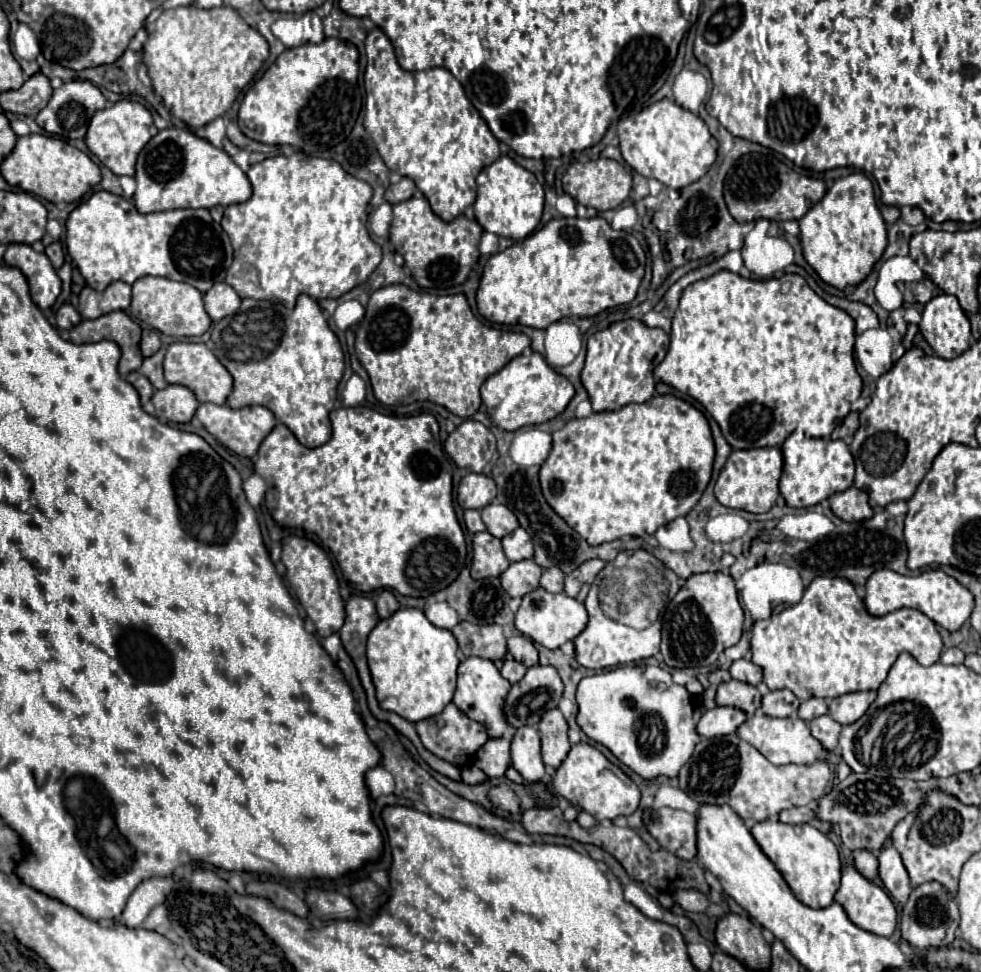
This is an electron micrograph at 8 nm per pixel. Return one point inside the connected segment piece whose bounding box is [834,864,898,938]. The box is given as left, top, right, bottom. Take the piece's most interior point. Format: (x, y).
(867, 905)

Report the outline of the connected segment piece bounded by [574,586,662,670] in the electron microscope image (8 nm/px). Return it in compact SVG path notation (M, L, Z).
M592 586L584 604L588 610L588 626L584 628L584 632L580 636L574 638L576 660L584 668L590 668L590 670L612 668L612 666L620 666L620 664L628 664L628 662L646 660L646 658L656 656L660 652L660 626L662 626L660 620L656 620L654 624L650 624L644 630L634 630L630 626L624 626L626 624L622 624L622 622L610 620L608 616L604 616L604 612L600 608L598 586Z

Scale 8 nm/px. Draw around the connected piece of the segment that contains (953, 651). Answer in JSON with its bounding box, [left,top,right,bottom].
[940,648,964,664]

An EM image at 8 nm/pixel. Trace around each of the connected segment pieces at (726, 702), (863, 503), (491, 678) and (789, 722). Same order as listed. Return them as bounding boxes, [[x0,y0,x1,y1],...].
[[716,680,762,714],[828,486,874,522],[452,656,510,736],[736,712,830,764]]

